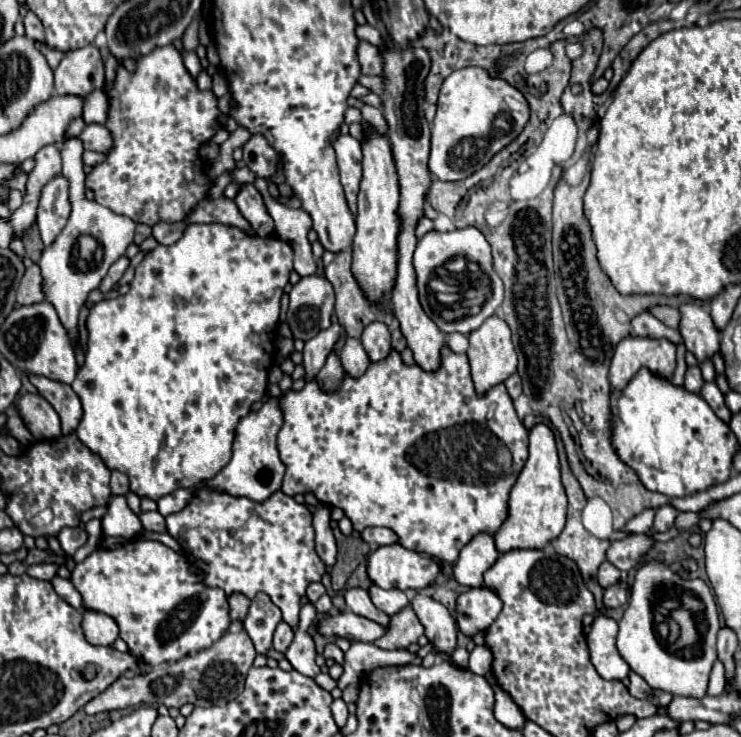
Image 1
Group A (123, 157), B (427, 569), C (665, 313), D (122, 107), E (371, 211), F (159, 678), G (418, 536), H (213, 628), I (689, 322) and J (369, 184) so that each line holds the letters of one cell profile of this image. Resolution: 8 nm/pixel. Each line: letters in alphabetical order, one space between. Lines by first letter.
A D
B
C
E J
F
G
H
I

